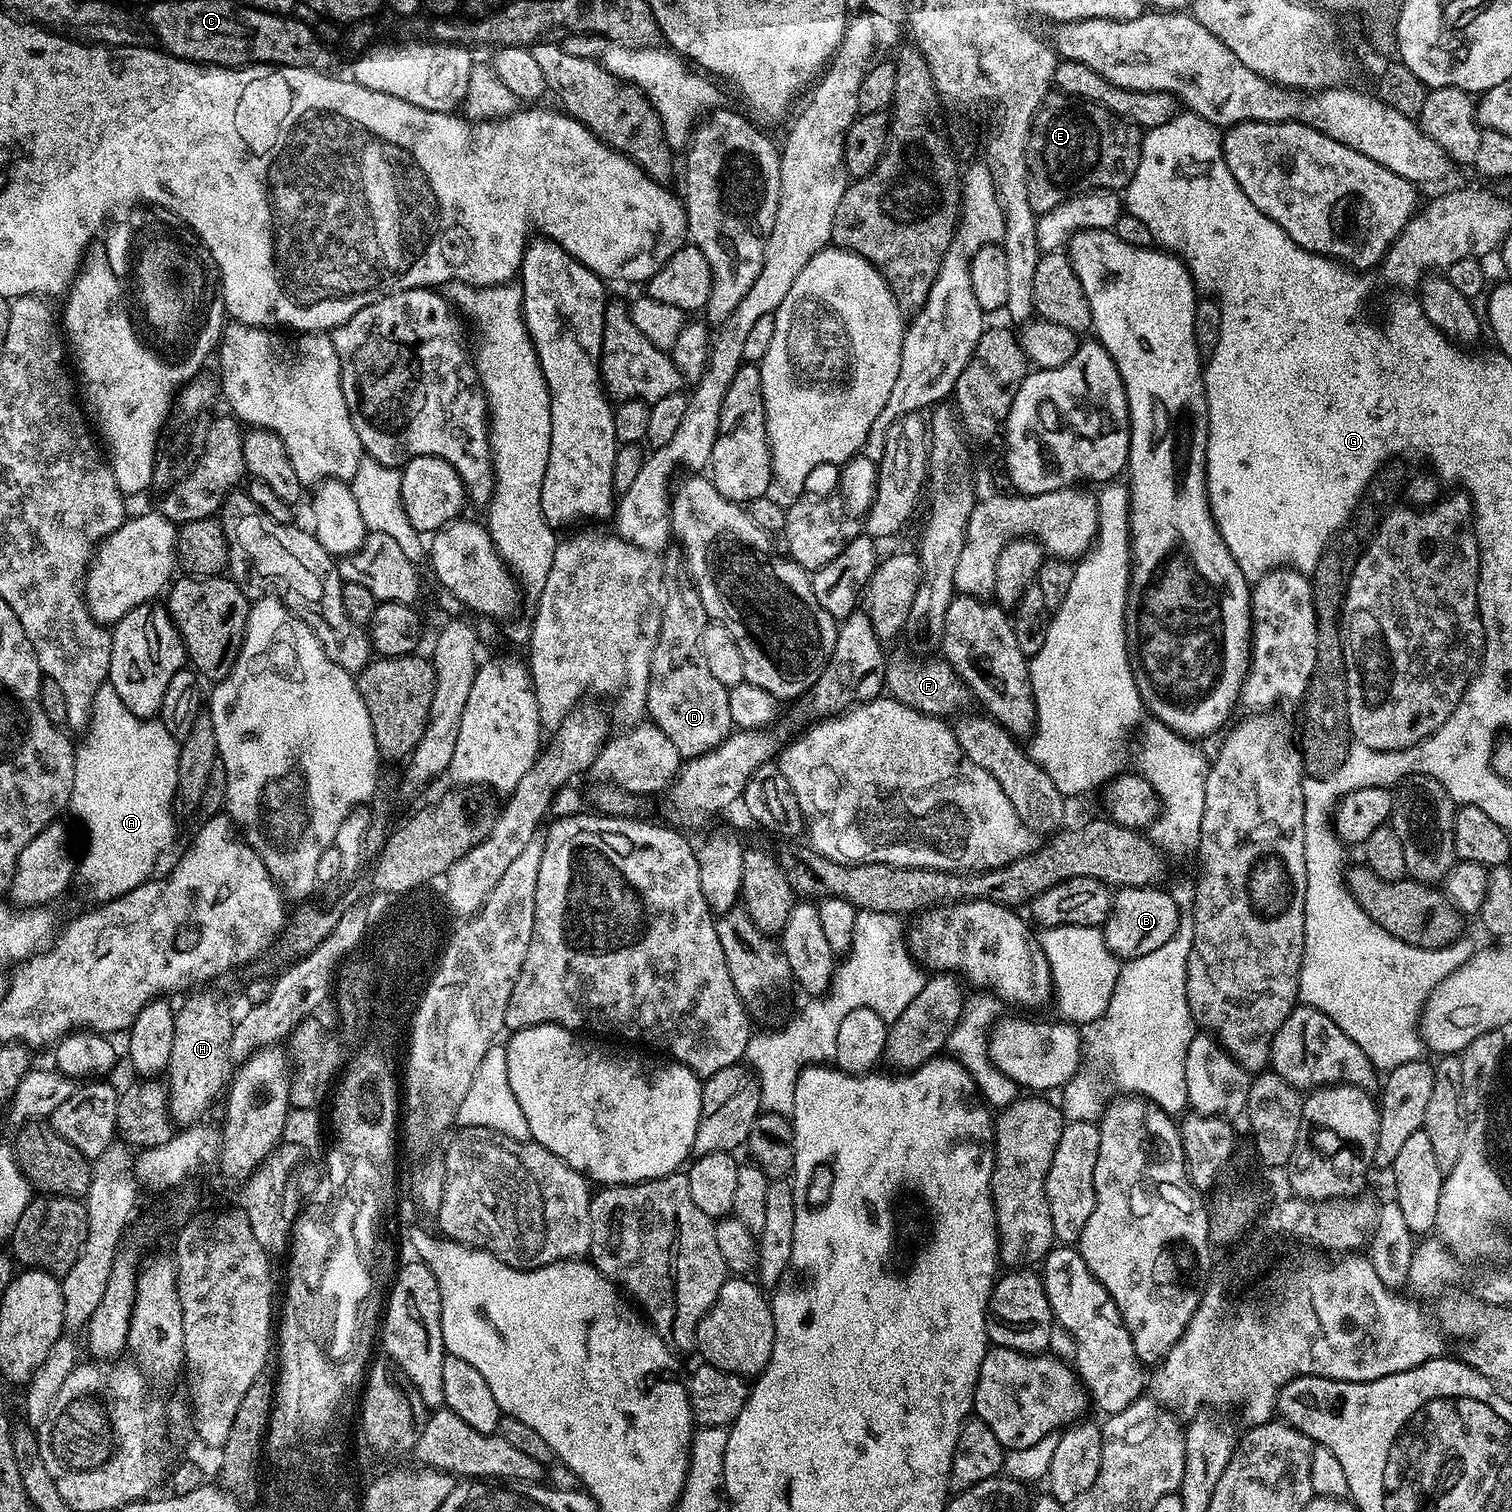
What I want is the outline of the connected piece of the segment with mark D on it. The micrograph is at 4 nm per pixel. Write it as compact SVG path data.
M672 547L662 556L666 595L658 642L650 658L646 712L651 723L668 735L680 753L691 758L718 747L732 735L734 725L730 718L728 689L710 674L706 658L702 658L702 630L706 630L710 622L708 615L699 591L682 575L681 549Z

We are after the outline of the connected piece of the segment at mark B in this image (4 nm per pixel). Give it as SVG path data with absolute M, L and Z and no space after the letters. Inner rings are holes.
M1160 886L1122 888L1113 895L1112 913L1102 925L1102 931L1106 946L1121 961L1142 958L1142 954L1150 954L1153 950L1158 950L1158 946L1170 942L1170 938L1174 938L1181 910L1174 902L1171 891L1163 892L1162 889Z

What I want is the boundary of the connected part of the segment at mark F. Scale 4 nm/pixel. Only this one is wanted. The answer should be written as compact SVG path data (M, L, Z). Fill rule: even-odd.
M908 652L891 653L884 670L886 692L891 699L910 706L927 716L955 717L970 701L970 693L963 680L956 675L947 660L919 660Z

